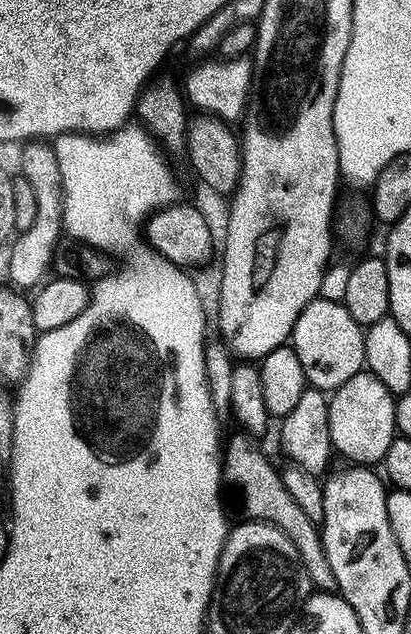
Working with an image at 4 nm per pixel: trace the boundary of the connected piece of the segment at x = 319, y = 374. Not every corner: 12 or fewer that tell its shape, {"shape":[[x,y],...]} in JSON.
{"shape":[[344,302],[301,310],[291,346],[306,384],[334,392],[365,367]]}

